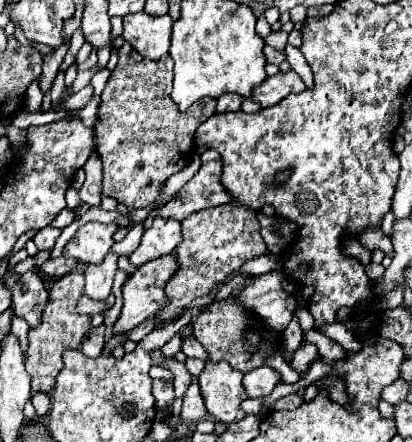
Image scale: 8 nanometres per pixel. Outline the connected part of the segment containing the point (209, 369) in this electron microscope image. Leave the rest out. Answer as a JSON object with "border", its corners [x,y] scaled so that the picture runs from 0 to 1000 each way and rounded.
{"border":[[[498,817],[498,835],[478,857],[512,948],[536,957],[566,957],[595,943],[580,921],[580,912],[600,898],[585,871],[590,848],[570,839],[551,817]]]}

